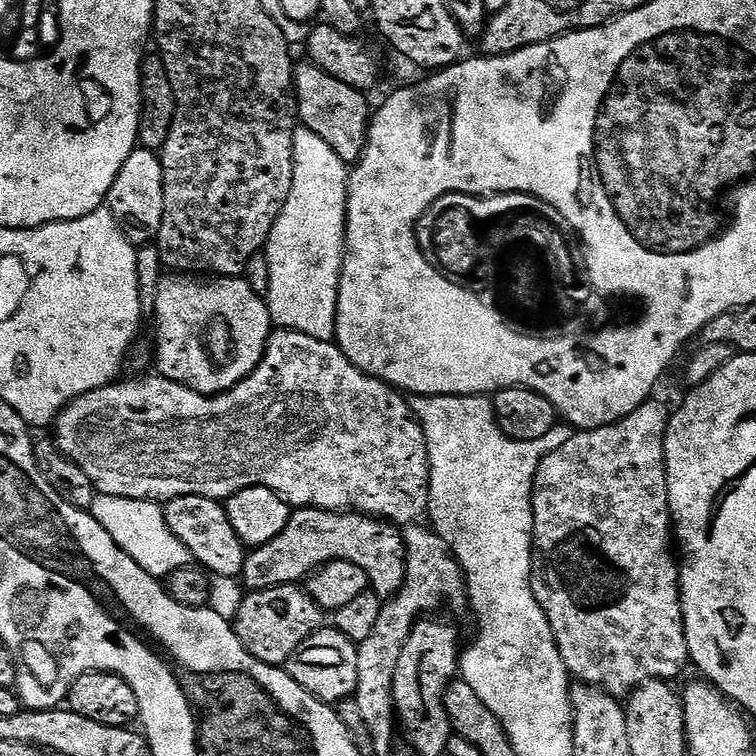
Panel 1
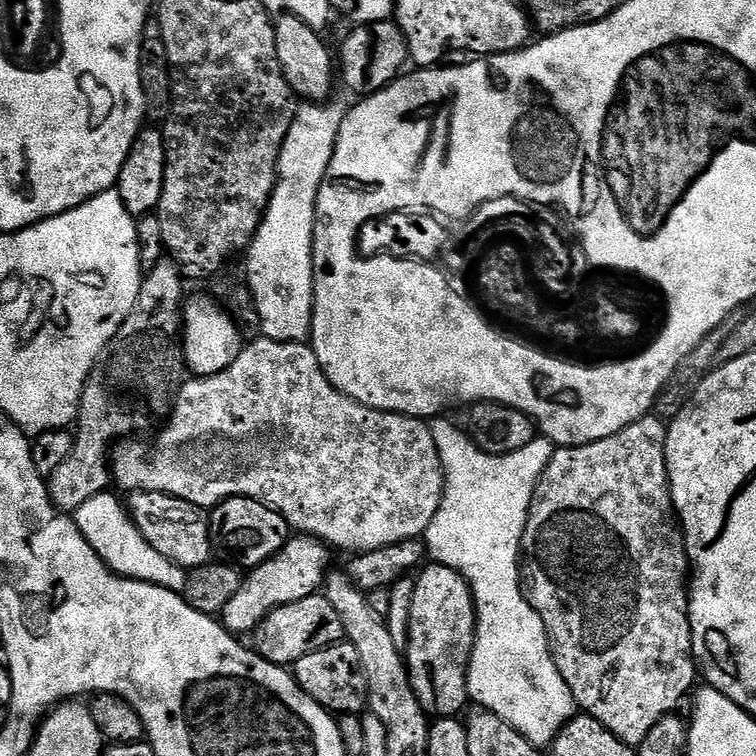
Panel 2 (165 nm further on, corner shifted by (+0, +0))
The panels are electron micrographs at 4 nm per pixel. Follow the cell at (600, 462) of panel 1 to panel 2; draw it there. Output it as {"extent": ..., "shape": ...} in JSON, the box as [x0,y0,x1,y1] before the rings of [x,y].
{"extent":[520,414,698,746],"shape":[[[655,414],[643,416],[638,422],[634,422],[630,426],[626,426],[622,430],[618,430],[618,434],[610,434],[610,438],[602,438],[598,442],[590,442],[583,444],[577,448],[561,448],[557,447],[553,451],[550,462],[546,466],[546,470],[540,476],[538,486],[534,490],[534,498],[532,505],[528,511],[526,518],[526,530],[524,537],[520,543],[522,553],[522,587],[524,595],[534,606],[534,610],[542,618],[542,622],[546,626],[546,634],[548,635],[548,645],[552,651],[554,662],[558,666],[558,674],[562,674],[562,678],[566,682],[566,686],[570,686],[570,690],[574,694],[579,711],[595,718],[598,722],[602,722],[602,726],[606,726],[606,730],[610,730],[624,744],[638,746],[646,738],[648,731],[663,716],[673,715],[677,711],[676,707],[680,704],[680,699],[684,695],[693,691],[694,685],[698,680],[698,665],[696,658],[692,654],[692,627],[690,626],[690,618],[688,617],[688,597],[690,595],[690,561],[688,558],[688,546],[684,543],[684,529],[680,526],[680,521],[676,515],[676,507],[672,505],[672,487],[668,481],[668,467],[666,466],[666,438],[668,437],[668,424],[661,420]]]}

